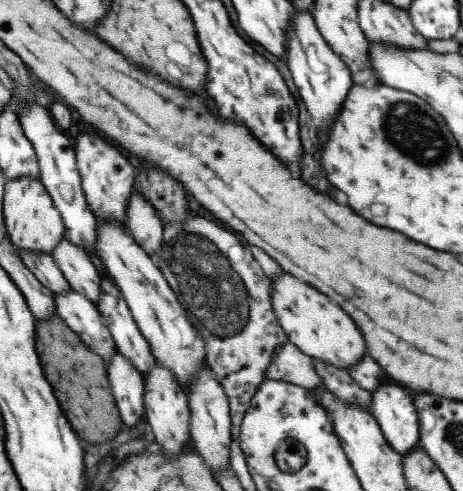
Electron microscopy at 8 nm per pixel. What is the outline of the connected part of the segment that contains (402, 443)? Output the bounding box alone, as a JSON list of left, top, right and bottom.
[369,376,419,456]

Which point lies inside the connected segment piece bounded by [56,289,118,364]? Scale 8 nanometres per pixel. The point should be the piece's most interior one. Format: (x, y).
(83, 316)

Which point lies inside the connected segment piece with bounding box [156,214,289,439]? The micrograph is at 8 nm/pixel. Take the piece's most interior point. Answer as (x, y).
(222, 287)

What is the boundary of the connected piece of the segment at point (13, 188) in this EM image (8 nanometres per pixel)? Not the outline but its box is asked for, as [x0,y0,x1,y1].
[4,176,66,255]

